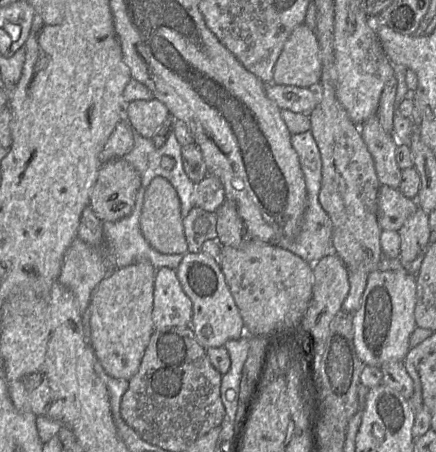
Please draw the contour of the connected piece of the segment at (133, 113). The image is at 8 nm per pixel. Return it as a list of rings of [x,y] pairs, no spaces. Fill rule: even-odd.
[[[157,99],[135,100],[128,104],[126,117],[132,129],[151,139],[168,117],[167,107]]]

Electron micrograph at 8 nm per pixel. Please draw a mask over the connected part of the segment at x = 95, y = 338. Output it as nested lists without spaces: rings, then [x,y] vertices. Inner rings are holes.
[[[148,261],[113,270],[93,290],[90,297],[90,344],[105,372],[117,379],[130,380],[138,371],[153,333],[152,321],[154,278],[156,271]]]

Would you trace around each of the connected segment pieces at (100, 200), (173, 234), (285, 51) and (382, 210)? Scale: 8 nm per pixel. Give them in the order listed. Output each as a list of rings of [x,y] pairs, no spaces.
[[[123,158],[109,160],[102,164],[98,171],[89,206],[102,222],[120,220],[132,212],[140,186],[140,176],[131,164]]]
[[[155,177],[145,190],[140,216],[140,229],[148,244],[162,254],[186,254],[188,246],[184,234],[180,200],[174,187],[163,177]]]
[[[303,23],[286,40],[274,66],[272,83],[315,89],[319,84],[321,71],[316,33]]]
[[[380,186],[377,196],[377,219],[381,230],[399,232],[405,221],[418,208],[415,200],[404,196],[398,189]]]

